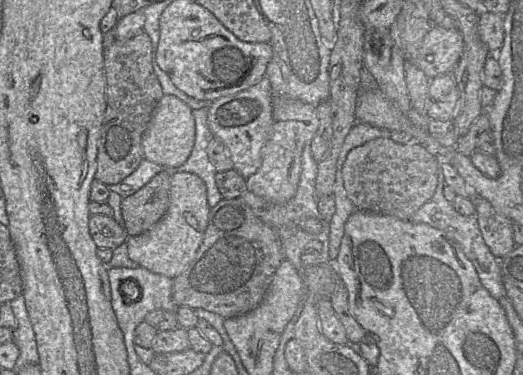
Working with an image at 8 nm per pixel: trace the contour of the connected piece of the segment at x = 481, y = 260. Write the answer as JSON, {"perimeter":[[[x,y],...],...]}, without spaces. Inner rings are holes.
{"perimeter":[[[440,167],[438,185],[434,196],[421,208],[419,208],[410,220],[414,223],[426,223],[431,227],[443,231],[448,238],[459,246],[465,256],[473,263],[483,287],[493,298],[499,300],[500,298],[506,296],[506,291],[503,284],[504,276],[502,274],[500,260],[492,254],[489,247],[485,243],[479,228],[476,214],[471,216],[463,216],[458,213],[454,209],[452,202],[448,201],[444,196],[445,186],[445,179]]]}

